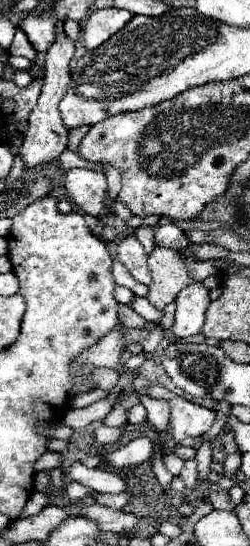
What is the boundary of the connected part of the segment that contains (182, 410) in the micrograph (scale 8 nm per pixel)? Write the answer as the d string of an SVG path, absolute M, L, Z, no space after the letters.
M151 386L147 390L153 398L167 398L171 402L171 420L169 420L169 436L179 444L183 438L205 434L215 422L215 410L193 404L163 386Z

